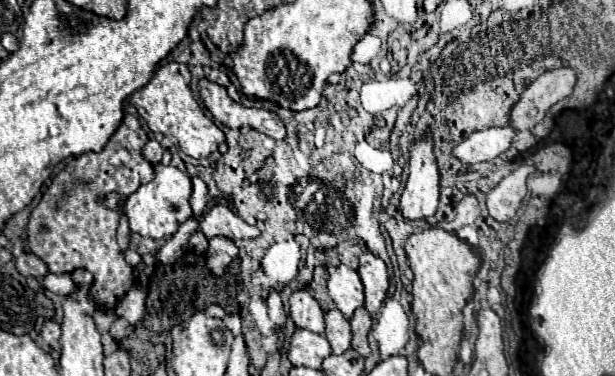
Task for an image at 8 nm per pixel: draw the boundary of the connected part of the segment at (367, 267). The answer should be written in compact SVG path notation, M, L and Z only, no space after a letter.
M366 252L360 256L360 266L358 266L358 274L362 278L364 284L364 292L366 292L366 304L364 308L370 314L376 314L378 308L382 306L386 292L388 292L388 270L382 258Z

